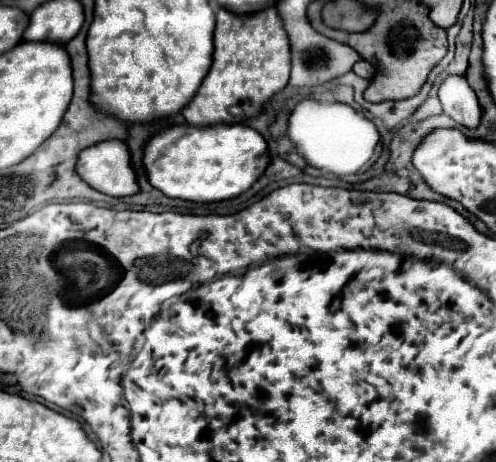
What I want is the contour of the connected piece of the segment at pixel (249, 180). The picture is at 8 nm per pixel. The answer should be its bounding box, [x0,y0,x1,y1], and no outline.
[144,125,270,203]

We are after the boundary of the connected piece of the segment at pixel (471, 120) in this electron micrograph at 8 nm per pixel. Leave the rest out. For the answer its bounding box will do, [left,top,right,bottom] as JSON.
[440,75,480,129]

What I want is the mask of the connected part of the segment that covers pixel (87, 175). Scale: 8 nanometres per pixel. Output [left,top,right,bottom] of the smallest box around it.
[78,141,140,197]

